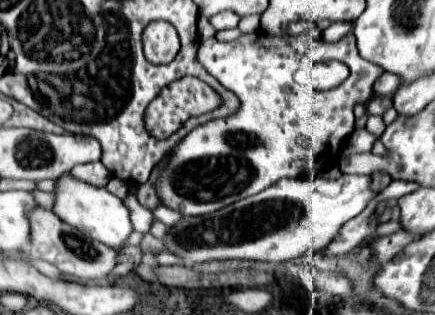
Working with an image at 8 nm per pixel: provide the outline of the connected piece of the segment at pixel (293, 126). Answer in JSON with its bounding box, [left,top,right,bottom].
[156,32,382,216]

